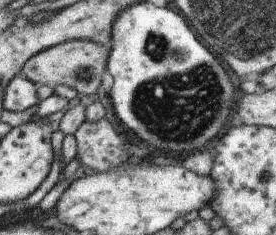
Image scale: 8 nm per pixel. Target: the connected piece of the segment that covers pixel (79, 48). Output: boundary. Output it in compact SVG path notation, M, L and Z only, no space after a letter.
M69 40L33 54L21 68L20 74L36 86L41 84L53 89L58 85L67 86L77 93L89 95L97 92L109 50L110 43L100 46L87 40Z

